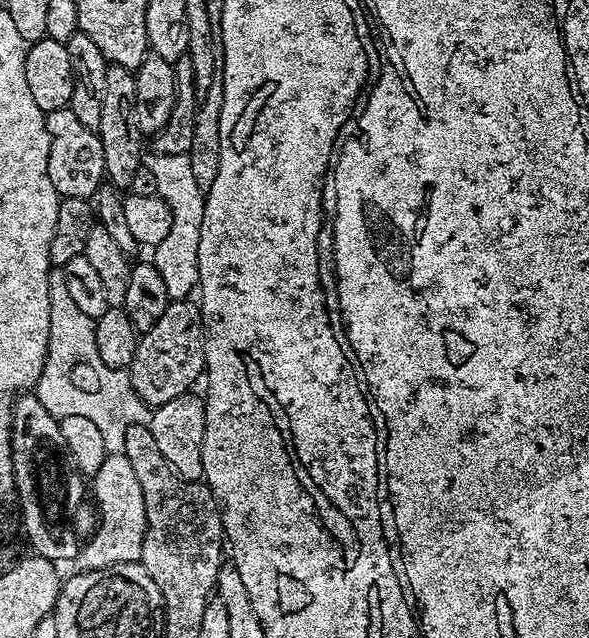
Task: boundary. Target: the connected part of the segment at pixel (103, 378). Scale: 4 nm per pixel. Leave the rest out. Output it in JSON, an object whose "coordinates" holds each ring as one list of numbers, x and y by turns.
{"coordinates":[[63,268,48,271,50,287,50,347,46,351,46,363,38,379,34,395,57,419,66,415,83,415,98,426,102,439,106,439,109,453,122,453,126,443,126,431,131,425,148,425,152,409,134,391,128,369,106,367,102,355,98,355,98,343,94,343,96,322,74,304,70,290,66,288]]}

